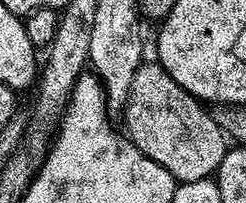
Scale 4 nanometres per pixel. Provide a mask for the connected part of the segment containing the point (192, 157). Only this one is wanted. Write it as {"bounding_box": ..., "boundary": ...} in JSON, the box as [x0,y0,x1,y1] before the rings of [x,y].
{"bounding_box":[121,60,228,183],"boundary":[[[147,60],[137,68],[121,116],[127,120],[126,137],[145,152],[149,160],[168,170],[176,183],[211,178],[227,155],[228,135],[224,134],[217,120],[213,120],[211,110],[192,96],[191,91],[181,88],[158,61]]]}

